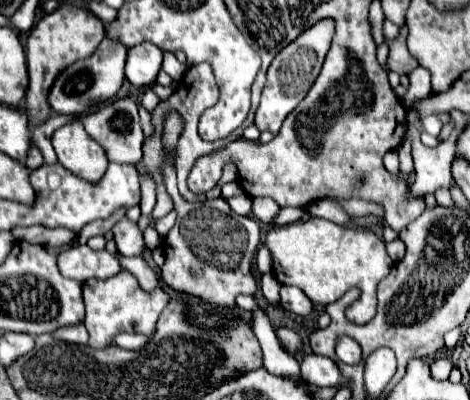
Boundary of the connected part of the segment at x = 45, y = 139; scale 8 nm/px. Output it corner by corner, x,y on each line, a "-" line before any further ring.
53,114
45,124
37,126
33,130
33,142
35,146
41,150
43,154
44,163
55,164
57,163
57,156
51,143
51,136
57,128
69,124
69,122
75,122
75,120
81,120
81,116
59,116
59,114

